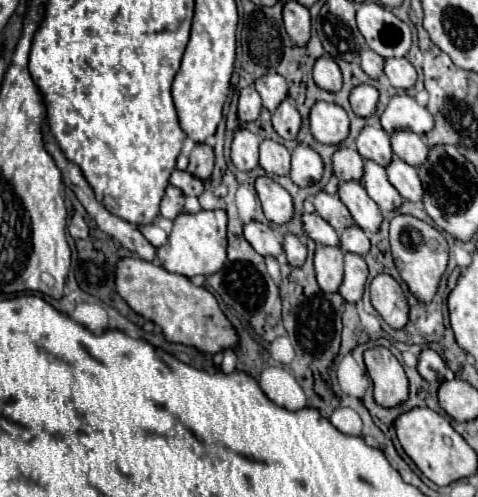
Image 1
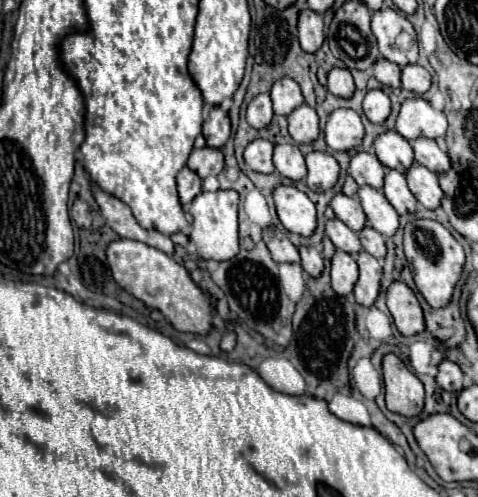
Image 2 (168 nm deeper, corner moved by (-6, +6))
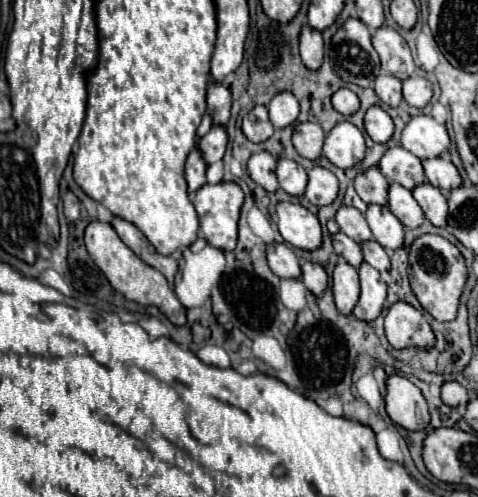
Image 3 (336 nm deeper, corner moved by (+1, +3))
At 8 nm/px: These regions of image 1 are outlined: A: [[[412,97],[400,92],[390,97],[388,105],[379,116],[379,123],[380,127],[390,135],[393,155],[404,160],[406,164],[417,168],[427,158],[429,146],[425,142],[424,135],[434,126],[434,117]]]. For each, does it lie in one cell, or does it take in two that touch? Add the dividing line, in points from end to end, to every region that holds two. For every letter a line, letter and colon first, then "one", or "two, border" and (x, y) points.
A: two, border (390, 135), (396, 129), (409, 129), (423, 136)

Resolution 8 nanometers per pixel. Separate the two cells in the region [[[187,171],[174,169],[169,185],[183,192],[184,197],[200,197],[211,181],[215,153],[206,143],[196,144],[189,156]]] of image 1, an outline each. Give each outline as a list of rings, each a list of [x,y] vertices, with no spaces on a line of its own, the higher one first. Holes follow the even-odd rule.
[[[206,143],[196,144],[189,156],[188,174],[202,180],[203,183],[210,183],[215,166],[215,153],[211,146]]]
[[[178,169],[172,171],[169,185],[175,186],[178,191],[182,191],[184,197],[200,197],[207,186],[202,180],[188,174],[188,171]]]

